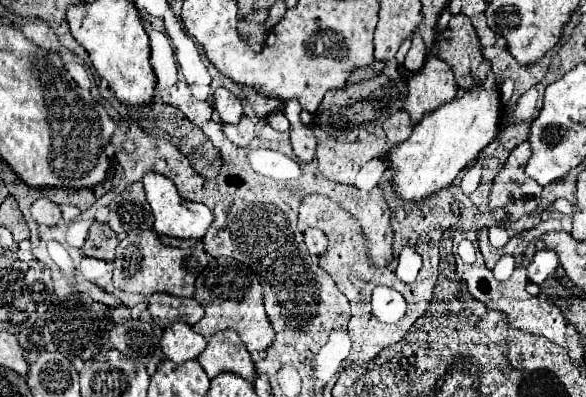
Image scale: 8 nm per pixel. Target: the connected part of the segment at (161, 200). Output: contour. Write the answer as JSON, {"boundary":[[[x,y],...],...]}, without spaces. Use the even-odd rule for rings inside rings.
{"boundary":[[[148,172],[148,174],[144,176],[142,184],[144,184],[144,190],[146,190],[146,198],[148,198],[150,206],[152,206],[154,218],[156,218],[156,220],[154,220],[154,230],[156,230],[156,232],[166,234],[166,236],[170,236],[170,238],[182,238],[182,240],[184,240],[184,238],[192,238],[192,240],[202,240],[202,238],[204,238],[206,230],[210,228],[210,224],[212,224],[212,220],[214,220],[214,216],[212,216],[212,212],[210,212],[208,206],[198,204],[198,202],[184,200],[184,198],[178,194],[174,182],[168,180],[168,178],[162,176],[162,174]]]}

